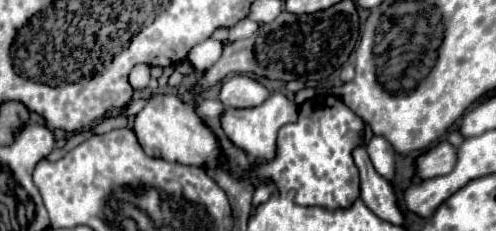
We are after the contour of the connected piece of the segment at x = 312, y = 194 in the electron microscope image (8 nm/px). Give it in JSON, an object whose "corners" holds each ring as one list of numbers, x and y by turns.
{"corners":[[317,95,309,101,305,101,299,107,299,121,285,125,279,131,277,159,267,165,257,163,257,167,261,167,261,175,257,175,257,185,265,179,273,179,277,183,279,191,295,191,297,205,319,205,325,209,349,207,359,197,359,173,353,163,351,151,353,151,353,147,363,143,363,139,361,139,363,129,365,129,363,121,357,115,353,115,353,111,349,111,349,107,345,107,345,103,341,103,341,99,337,99,337,97]]}

